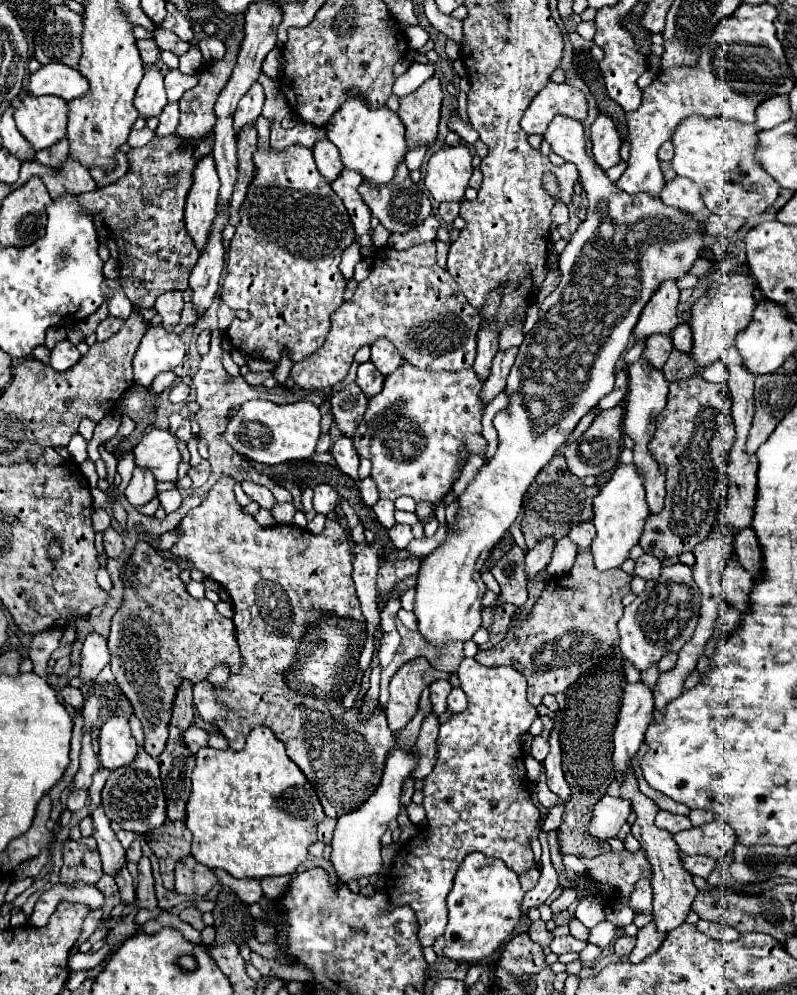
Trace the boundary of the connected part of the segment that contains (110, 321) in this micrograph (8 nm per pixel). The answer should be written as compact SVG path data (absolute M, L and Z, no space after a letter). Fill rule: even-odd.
M108 316L106 320L102 320L96 328L96 338L98 340L108 340L116 330L120 330L120 326L124 324L124 320L120 318L114 318L114 316Z

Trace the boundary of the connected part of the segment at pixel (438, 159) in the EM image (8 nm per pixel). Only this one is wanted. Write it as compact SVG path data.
M464 144L444 146L428 160L424 182L436 202L462 200L472 170L472 154Z

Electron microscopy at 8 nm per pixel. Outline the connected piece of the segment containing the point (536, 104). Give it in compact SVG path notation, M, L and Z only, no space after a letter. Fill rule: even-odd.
M548 82L526 108L520 122L522 130L526 134L544 134L548 122L556 114L566 114L582 122L588 114L588 104L584 94L570 84Z

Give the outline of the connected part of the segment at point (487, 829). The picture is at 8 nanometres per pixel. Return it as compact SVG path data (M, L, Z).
M466 658L460 668L458 668L458 678L460 678L460 688L466 692L466 698L468 698L468 708L464 712L458 712L454 714L448 722L444 722L440 726L440 736L436 740L436 748L438 748L438 762L434 766L434 770L430 772L428 778L424 778L424 810L426 810L426 820L428 820L428 826L424 832L416 834L406 846L402 846L402 850L398 852L398 856L394 858L394 864L390 868L390 874L386 878L386 892L392 900L392 904L400 906L400 904L408 904L414 912L416 912L416 918L418 918L418 938L420 938L420 944L422 946L432 946L434 940L438 936L444 934L444 928L446 928L446 916L448 916L448 910L446 910L446 896L448 892L452 890L452 880L454 880L454 874L458 870L458 866L462 864L462 860L472 854L472 852L482 852L490 858L500 858L506 862L508 868L512 868L516 874L522 874L524 870L536 866L534 862L534 856L532 856L532 850L530 850L530 834L534 828L538 828L538 822L540 822L540 810L534 806L532 798L530 798L530 792L528 792L528 780L526 780L526 764L524 764L524 750L522 750L522 736L530 730L532 722L538 718L538 712L536 708L526 700L526 680L524 676L514 670L512 666L498 666L498 668L488 668L488 666L482 666L478 664L474 658Z

